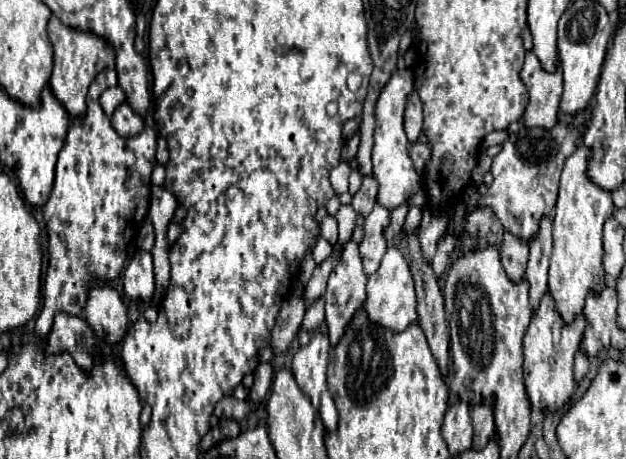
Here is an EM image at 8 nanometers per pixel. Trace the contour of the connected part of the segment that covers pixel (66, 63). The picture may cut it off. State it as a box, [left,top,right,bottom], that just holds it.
[49,16,115,118]

